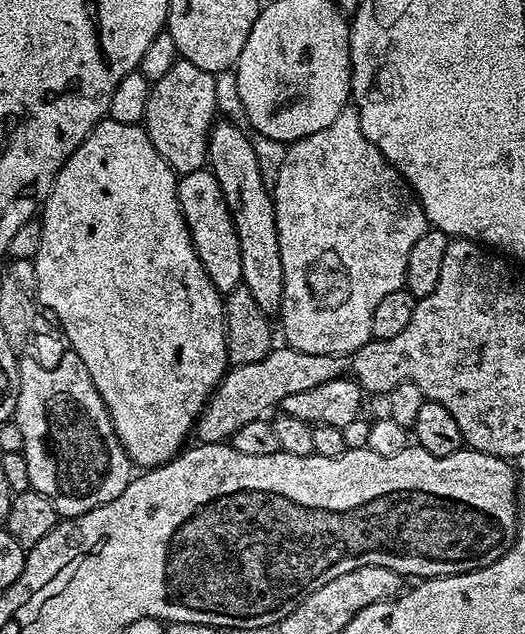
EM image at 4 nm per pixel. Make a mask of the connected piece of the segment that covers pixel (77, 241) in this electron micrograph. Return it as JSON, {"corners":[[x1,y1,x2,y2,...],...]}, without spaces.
{"corners":[[104,118,83,139,81,146,73,150,71,157,55,175,51,193,41,205,41,223,43,225,41,250,37,250,34,258,37,270,37,299,40,305,46,311,48,308,59,319,59,324,63,327,62,335,70,351,76,352,81,362,85,362,85,370,89,370,89,378,97,394,101,394,105,402,117,438,123,449,127,451,127,457,130,458,132,465,139,470,150,470,160,468,162,464,168,464,188,443,186,442,187,435,190,432,192,435,193,429,198,425,203,407,207,405,211,395,215,393,216,386,223,379,223,373,229,368,227,329,223,323,224,297,213,286,191,241,191,235,179,205,179,182,175,169,165,162,165,158,161,158,161,154,157,154,153,142,149,142,146,128,138,124,126,124]]}

